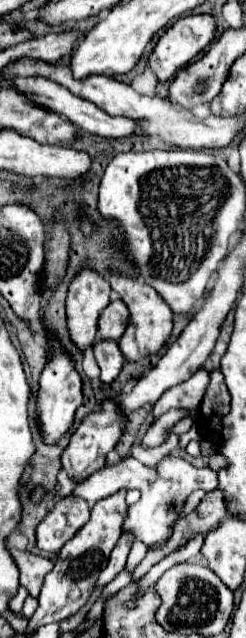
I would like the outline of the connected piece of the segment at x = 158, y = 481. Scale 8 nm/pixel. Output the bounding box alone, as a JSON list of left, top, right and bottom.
[72,456,218,546]

